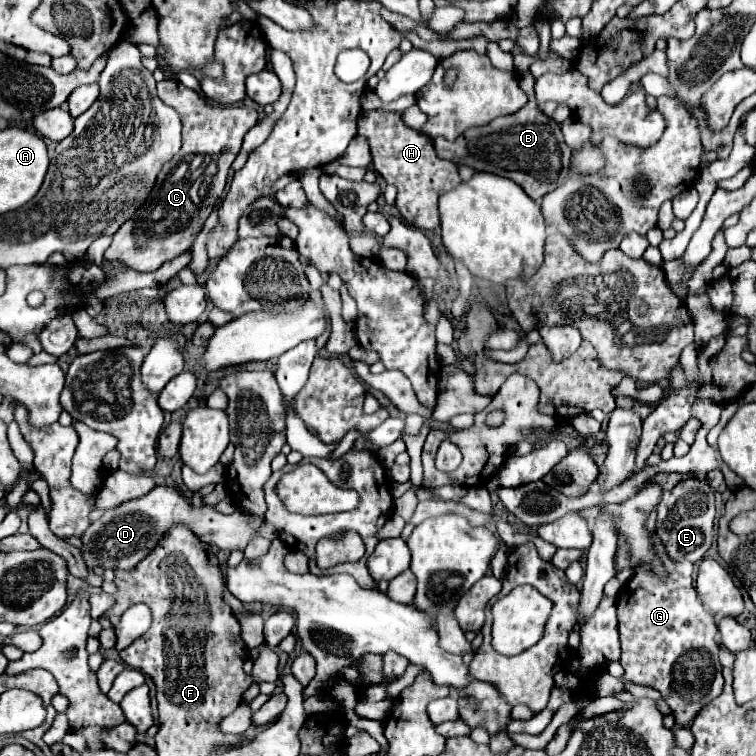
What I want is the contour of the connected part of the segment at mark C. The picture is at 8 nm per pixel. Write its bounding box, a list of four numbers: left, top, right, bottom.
[104,79,258,271]

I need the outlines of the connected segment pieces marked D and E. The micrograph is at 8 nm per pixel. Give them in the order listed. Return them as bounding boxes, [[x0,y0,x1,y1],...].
[[80,487,258,571],[656,479,714,561]]

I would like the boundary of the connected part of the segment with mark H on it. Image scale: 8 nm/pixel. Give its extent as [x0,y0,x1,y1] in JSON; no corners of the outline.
[358,111,460,229]

